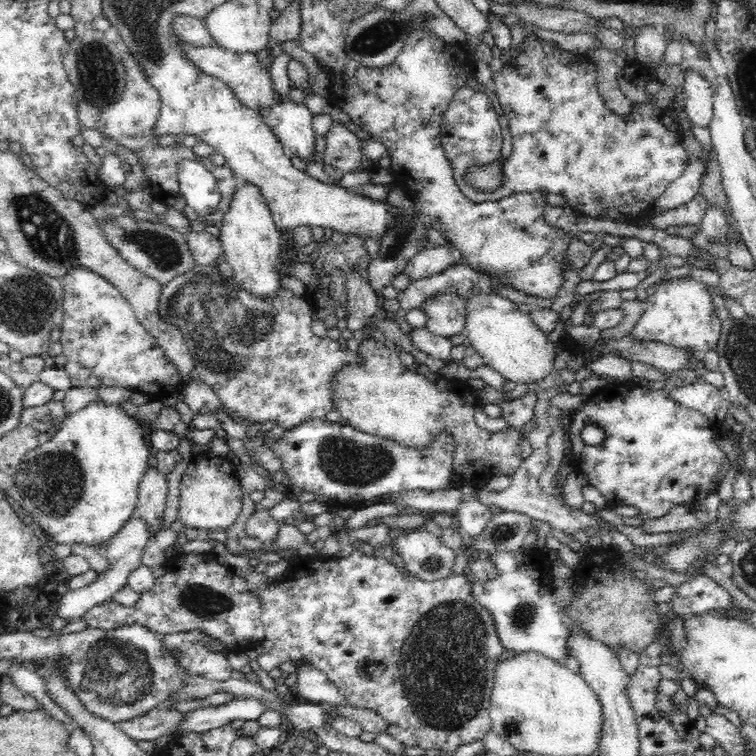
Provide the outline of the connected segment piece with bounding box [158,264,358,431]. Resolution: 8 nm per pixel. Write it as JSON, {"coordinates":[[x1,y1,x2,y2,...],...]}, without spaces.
{"coordinates":[[196,265,192,270,185,272,182,276,174,278,172,282,168,282,162,288,160,294,160,306,158,310,160,319,166,323,177,326,184,337,187,348,189,349,192,359,194,359,193,376,200,377,204,383,212,387,220,401,224,406,226,413,234,414,235,418,239,420,238,423,244,425,246,422,260,422,264,424,268,421,276,421,276,428,282,427,284,430,290,430,295,426,304,424,304,422,326,419,326,415,333,410,332,393,329,392,329,380,333,378,338,370,347,363,357,363,358,355,352,350,342,350,336,340,330,338,318,338,312,333,312,310,309,301,305,296,295,296,289,289,277,290,276,295,270,296,268,299,260,299,260,296,250,295,247,290,242,289,239,285,234,284,232,278,222,276,219,267,200,266]]}

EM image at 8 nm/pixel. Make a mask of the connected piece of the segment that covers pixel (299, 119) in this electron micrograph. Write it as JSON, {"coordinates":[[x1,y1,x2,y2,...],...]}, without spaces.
{"coordinates":[[282,98,266,110,263,119,289,155,296,154,308,163,320,160,314,144,316,132,312,129,312,115,303,102]]}

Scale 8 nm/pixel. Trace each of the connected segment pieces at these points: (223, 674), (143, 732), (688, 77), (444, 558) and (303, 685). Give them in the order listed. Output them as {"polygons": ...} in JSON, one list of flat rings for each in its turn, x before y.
{"polygons":[[[200,633,167,635,163,644,192,675,224,682,232,678,232,667,226,654,210,651]],[[156,706,142,716,120,722,118,725,130,738,136,740,156,740,164,734,173,735,185,712,174,709,163,709]],[[695,72,685,73,685,80,680,86,685,92,685,112,690,122,707,127,713,116,713,92,710,83]],[[421,526,419,532,402,530,391,544,404,559,405,568,411,571,412,576,426,582,450,576,457,554,443,544,441,537,426,527]],[[302,661,297,666,297,692,305,700,314,703,328,704,340,706,348,706,348,699,334,683,328,680,326,673,318,671,318,668]]]}

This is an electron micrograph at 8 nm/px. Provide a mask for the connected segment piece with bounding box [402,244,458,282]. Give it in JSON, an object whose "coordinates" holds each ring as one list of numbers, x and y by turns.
{"coordinates":[[449,244,435,248,426,248,418,251,410,260,402,274,412,281,418,281,440,274,450,266,457,265,452,262]]}

